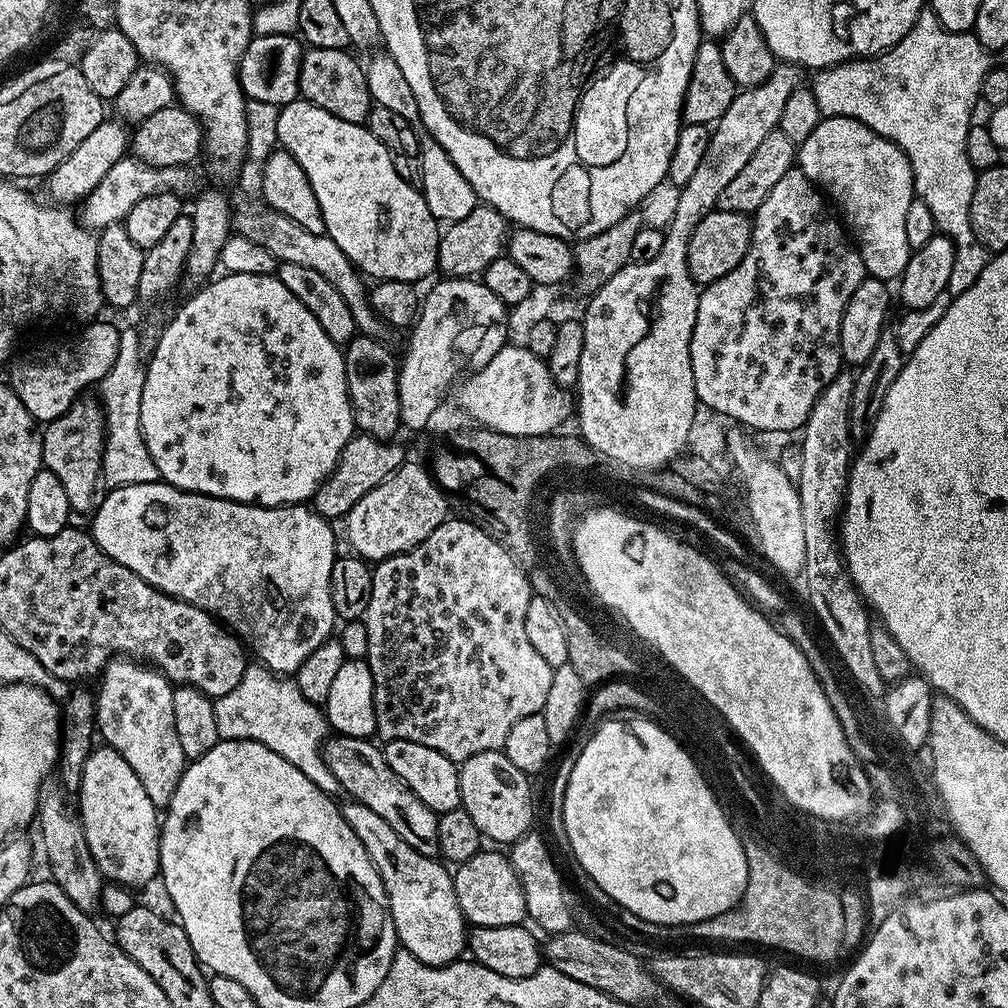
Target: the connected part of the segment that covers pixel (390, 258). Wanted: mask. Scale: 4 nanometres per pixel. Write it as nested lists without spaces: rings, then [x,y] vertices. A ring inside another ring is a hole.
[[[297,98],[281,107],[278,118],[278,144],[281,149],[289,152],[305,171],[318,200],[318,206],[321,207],[325,233],[334,238],[334,242],[338,242],[342,254],[346,254],[346,258],[350,258],[365,277],[373,276],[371,279],[376,282],[397,280],[412,284],[437,271],[436,259],[442,235],[438,221],[430,214],[423,192],[419,187],[403,180],[398,170],[394,170],[394,162],[386,146],[382,146],[382,142],[374,138],[367,126],[346,122],[314,106],[309,100]]]

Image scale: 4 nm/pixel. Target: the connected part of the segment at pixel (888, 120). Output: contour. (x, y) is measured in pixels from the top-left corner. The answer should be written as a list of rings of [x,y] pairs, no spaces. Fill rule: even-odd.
[[[925,10],[920,13],[920,17],[914,22],[914,26],[908,33],[892,48],[888,48],[878,56],[845,60],[843,64],[835,64],[832,68],[817,71],[815,73],[816,81],[811,81],[810,84],[814,98],[818,102],[818,110],[820,111],[821,117],[845,116],[846,118],[854,118],[858,122],[862,122],[870,130],[874,130],[882,138],[893,140],[904,151],[912,167],[912,183],[914,185],[915,195],[922,202],[926,202],[926,206],[930,206],[930,214],[934,214],[934,222],[936,223],[937,229],[943,235],[951,238],[956,244],[956,249],[954,250],[954,270],[950,274],[950,282],[948,283],[948,293],[952,297],[962,294],[966,290],[970,290],[970,286],[974,286],[974,282],[978,282],[978,274],[982,274],[982,270],[988,265],[990,259],[989,249],[985,248],[979,242],[974,242],[972,223],[968,220],[968,215],[970,214],[970,198],[974,198],[974,186],[976,185],[978,172],[972,168],[971,162],[966,154],[967,132],[972,128],[974,123],[972,111],[975,110],[976,104],[978,105],[978,101],[980,100],[980,87],[990,67],[990,61],[988,59],[990,59],[988,49],[980,45],[978,38],[972,32],[951,32],[950,30],[946,30],[940,25],[938,18],[932,11]]]

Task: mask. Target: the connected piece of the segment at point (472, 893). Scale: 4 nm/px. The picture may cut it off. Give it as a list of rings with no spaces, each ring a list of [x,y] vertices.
[[[482,850],[474,854],[474,858],[455,869],[452,885],[458,898],[458,906],[469,925],[493,928],[525,923],[528,915],[526,894],[522,890],[522,882],[514,870],[511,859],[505,853],[503,856],[500,852]]]

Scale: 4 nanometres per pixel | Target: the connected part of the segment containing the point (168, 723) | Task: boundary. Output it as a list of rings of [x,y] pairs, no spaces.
[[[113,658],[98,677],[96,727],[107,747],[118,750],[157,809],[167,809],[186,767],[186,757],[174,730],[173,685],[164,673],[135,658]]]

